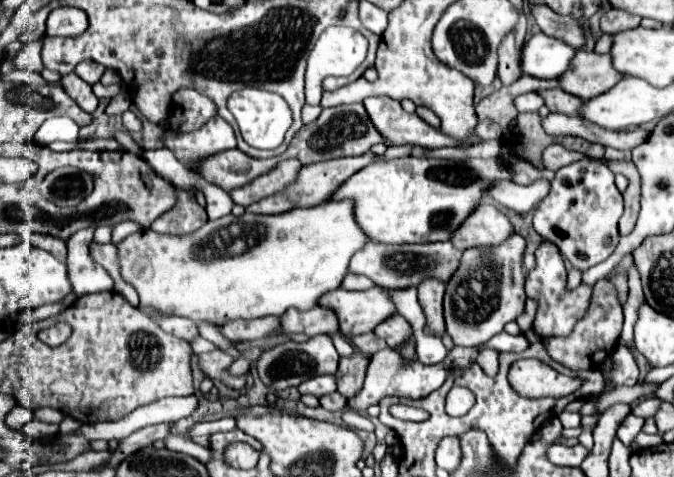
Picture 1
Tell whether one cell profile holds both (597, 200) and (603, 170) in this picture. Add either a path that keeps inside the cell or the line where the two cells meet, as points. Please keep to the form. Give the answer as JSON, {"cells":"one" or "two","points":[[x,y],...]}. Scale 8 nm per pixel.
{"cells":"one","points":[[598,200]]}

